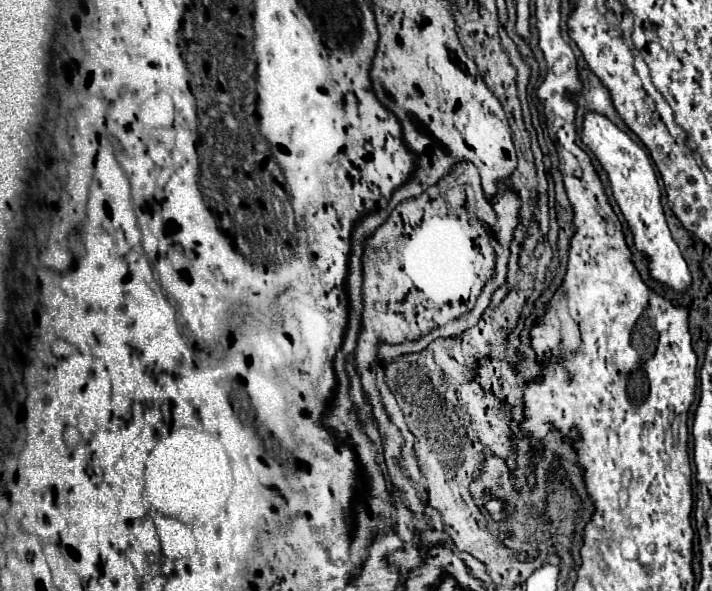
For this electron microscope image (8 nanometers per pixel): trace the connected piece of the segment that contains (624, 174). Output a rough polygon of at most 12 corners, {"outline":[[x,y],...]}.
{"outline":[[598,113],[582,145],[650,259],[650,275],[686,291],[690,271],[668,229],[648,153]]}

